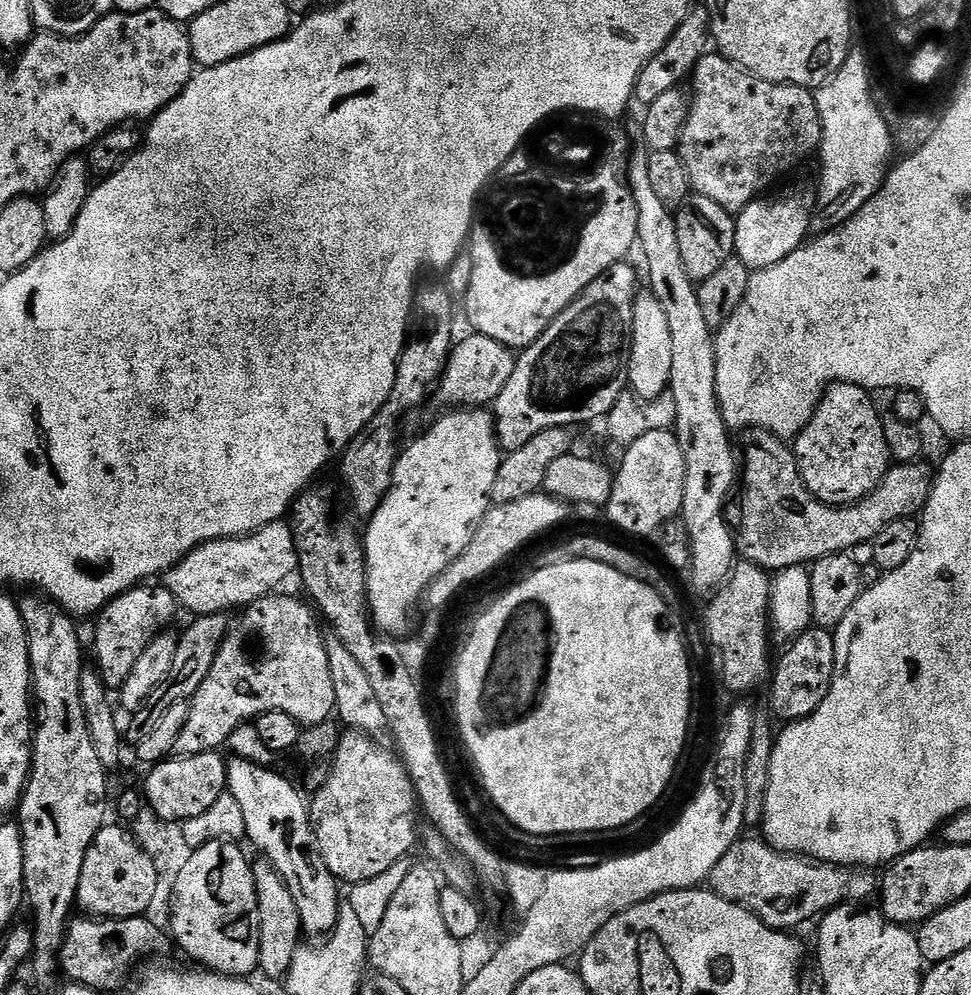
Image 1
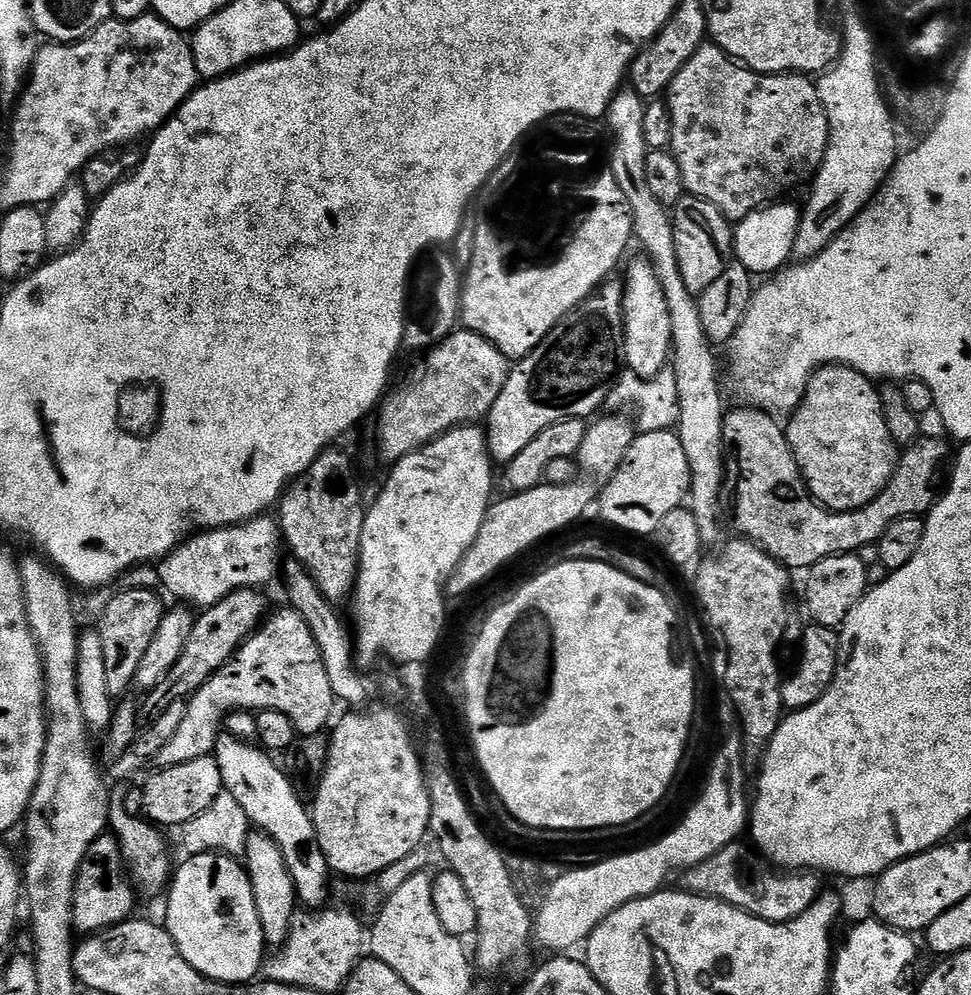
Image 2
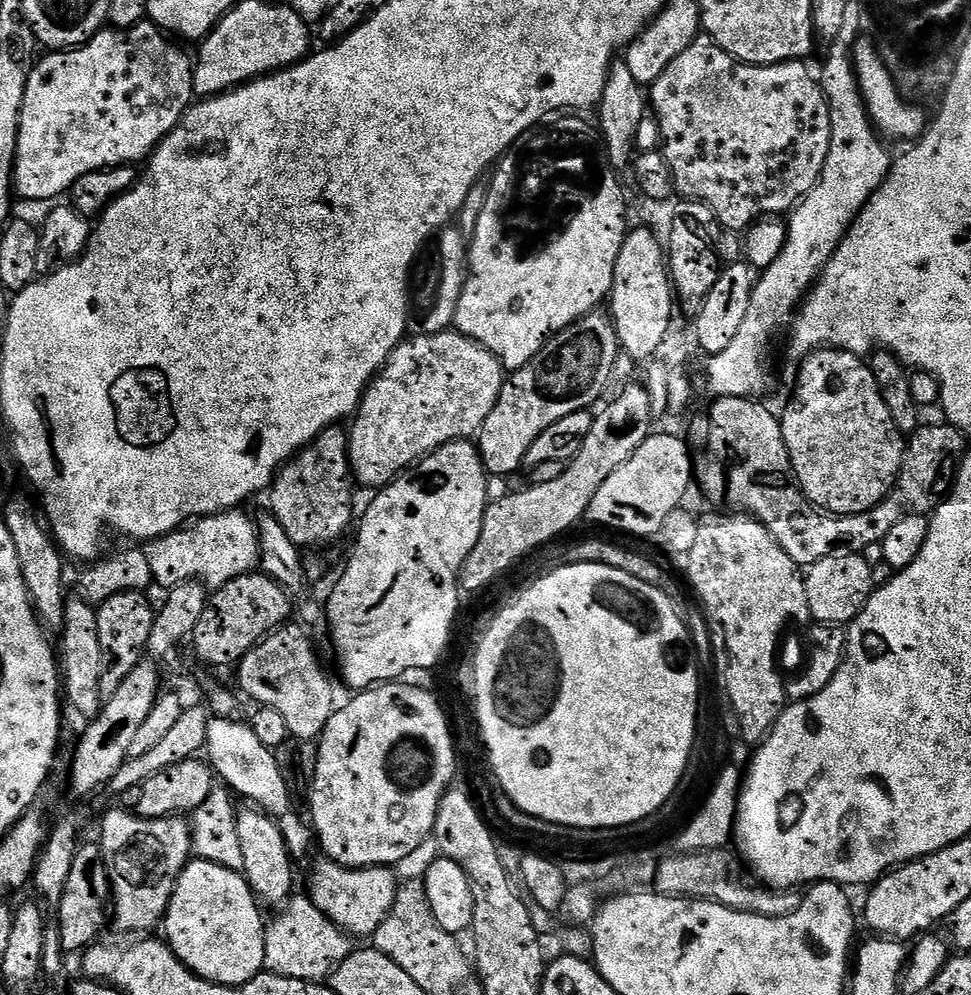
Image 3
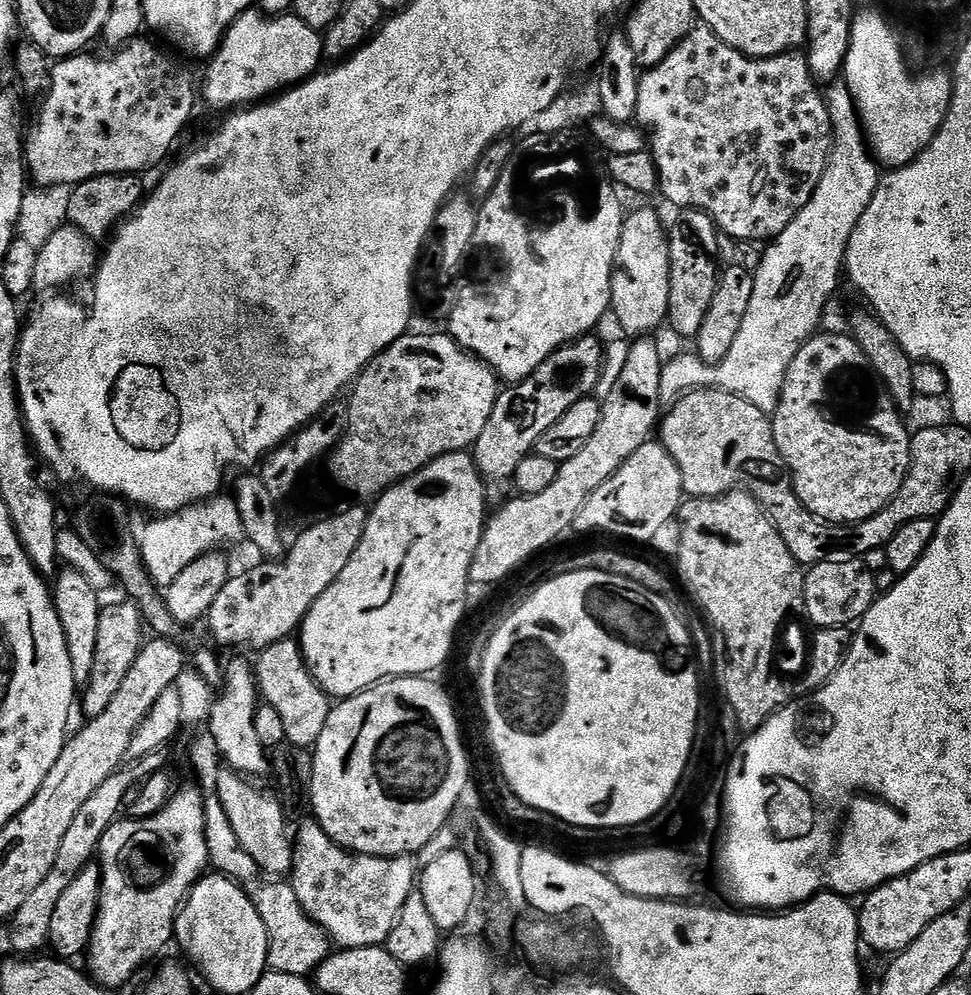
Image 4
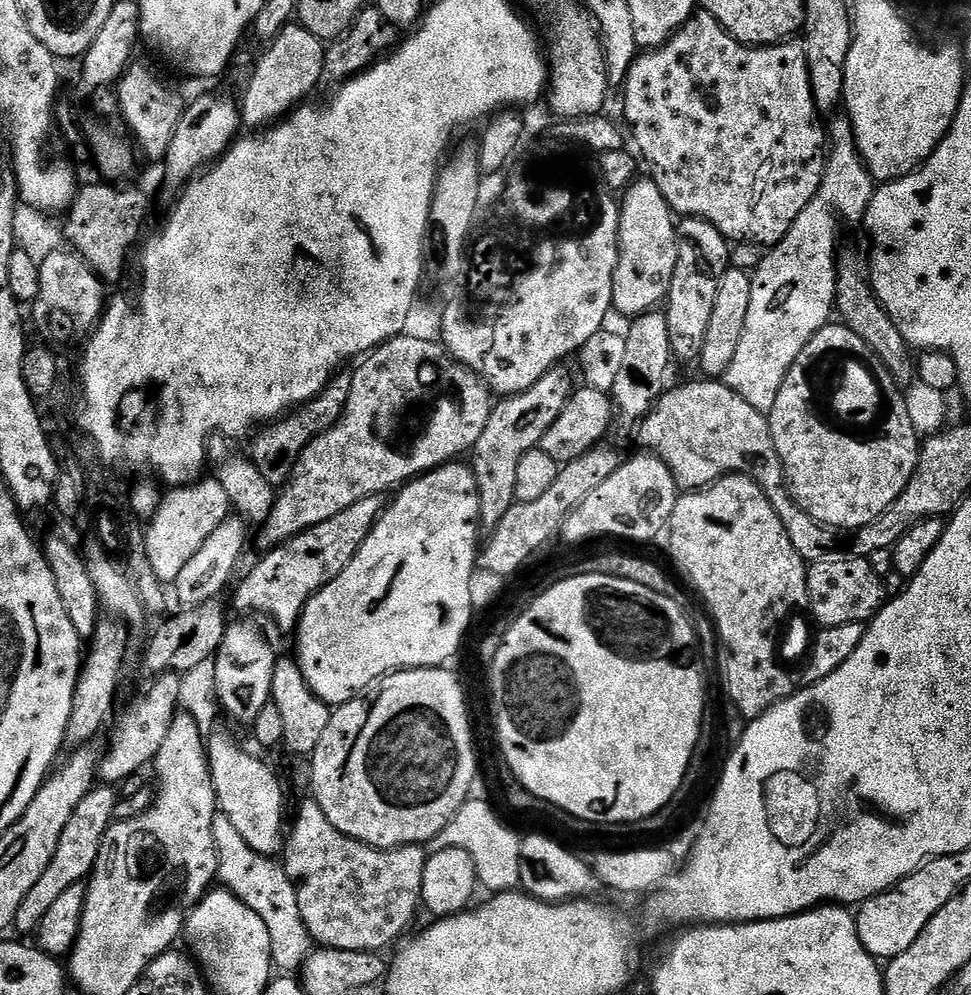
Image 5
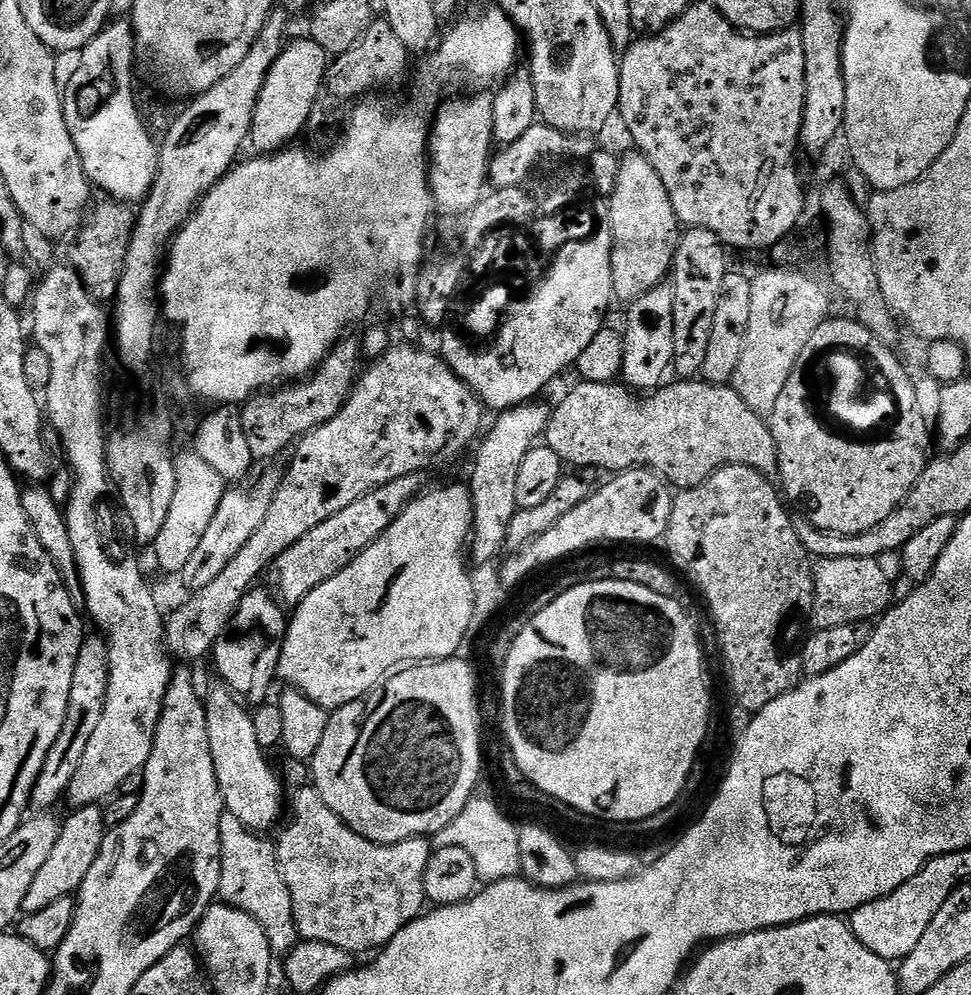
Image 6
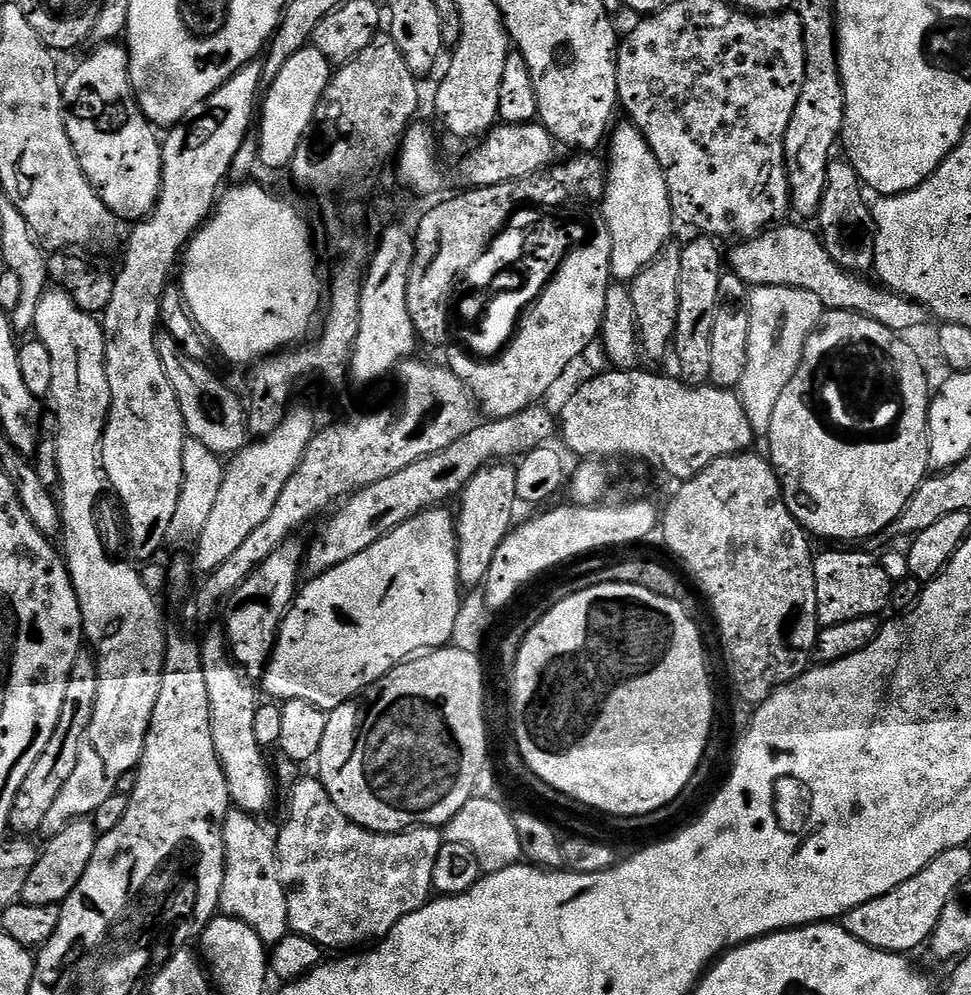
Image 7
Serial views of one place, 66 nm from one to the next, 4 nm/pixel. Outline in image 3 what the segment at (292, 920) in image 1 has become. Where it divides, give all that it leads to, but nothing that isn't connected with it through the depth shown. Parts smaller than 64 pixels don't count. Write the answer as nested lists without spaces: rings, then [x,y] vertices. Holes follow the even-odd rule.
[[[244,806],[236,813],[238,826],[238,842],[242,846],[242,873],[249,886],[256,894],[257,901],[268,904],[283,905],[293,895],[292,867],[294,861],[288,852],[286,838],[282,834],[279,823],[267,812],[255,807]]]

